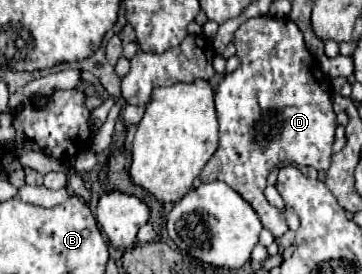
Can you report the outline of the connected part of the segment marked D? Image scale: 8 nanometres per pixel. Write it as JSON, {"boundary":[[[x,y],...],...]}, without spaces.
{"boundary":[[[272,16],[250,18],[244,24],[240,24],[232,42],[236,46],[240,66],[232,74],[226,74],[214,92],[216,116],[220,124],[220,146],[204,166],[200,182],[202,184],[210,180],[226,182],[246,202],[250,202],[250,206],[258,212],[264,228],[268,228],[274,234],[274,238],[280,238],[288,230],[288,226],[284,212],[272,206],[264,196],[268,174],[274,170],[274,166],[282,162],[290,162],[296,166],[312,166],[318,172],[330,166],[334,130],[336,130],[330,80],[310,56],[302,32],[298,32],[298,26],[290,18],[272,18]]]}

